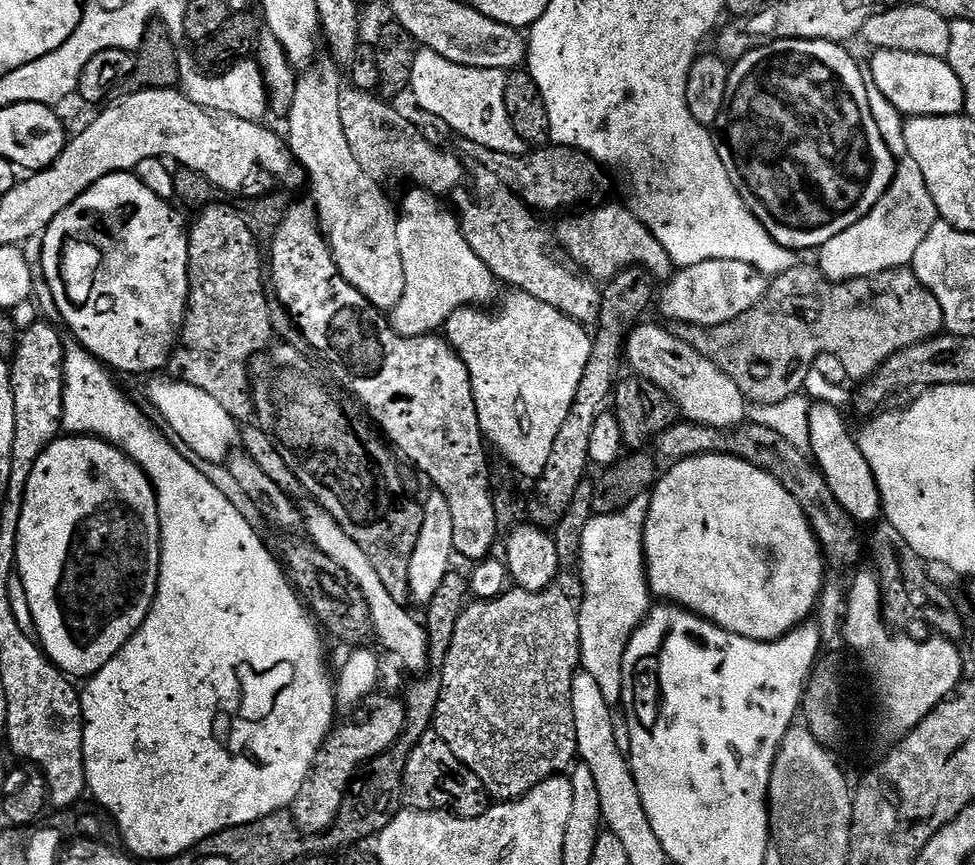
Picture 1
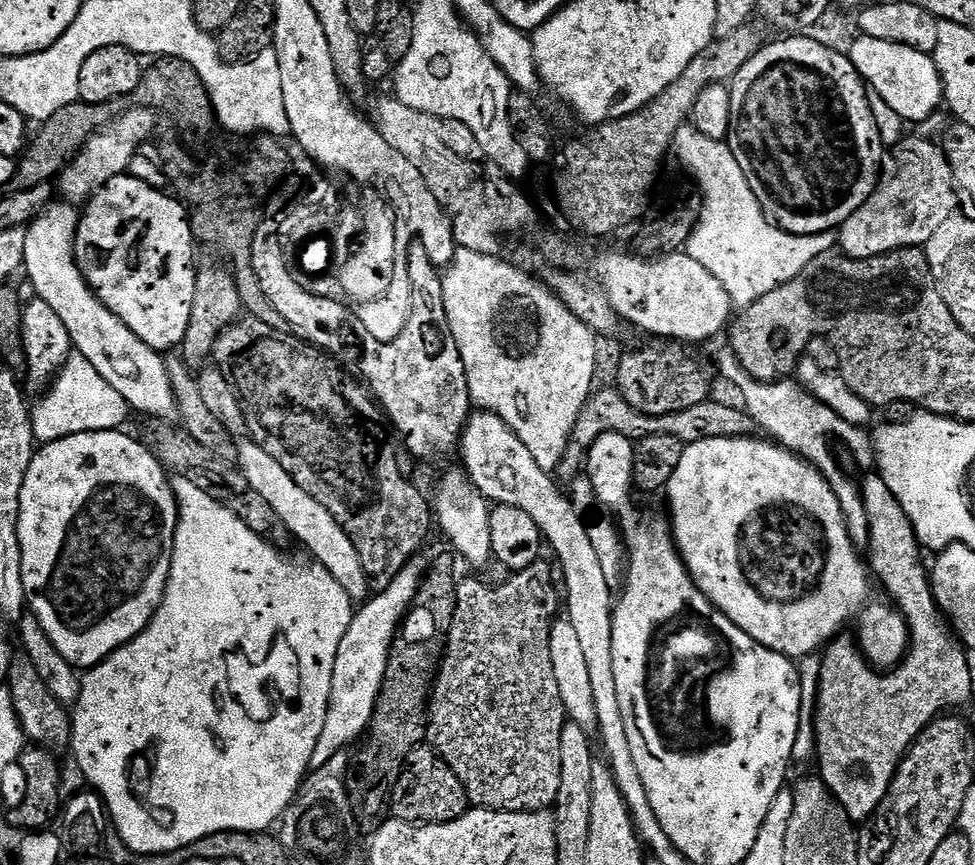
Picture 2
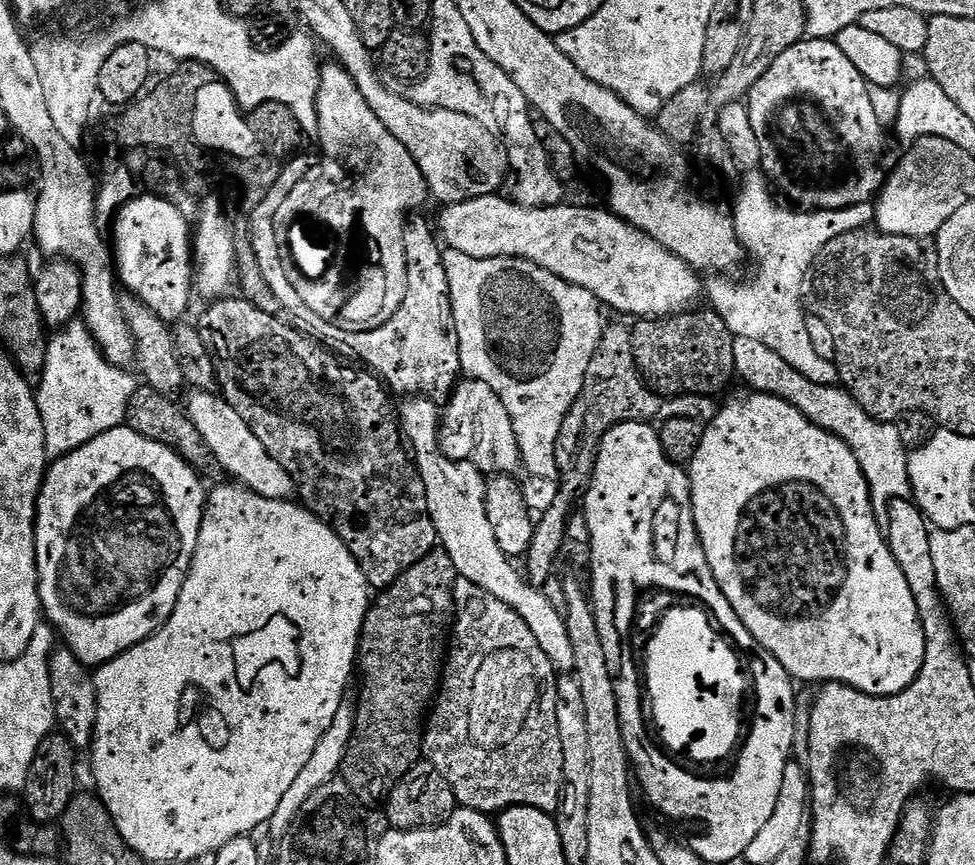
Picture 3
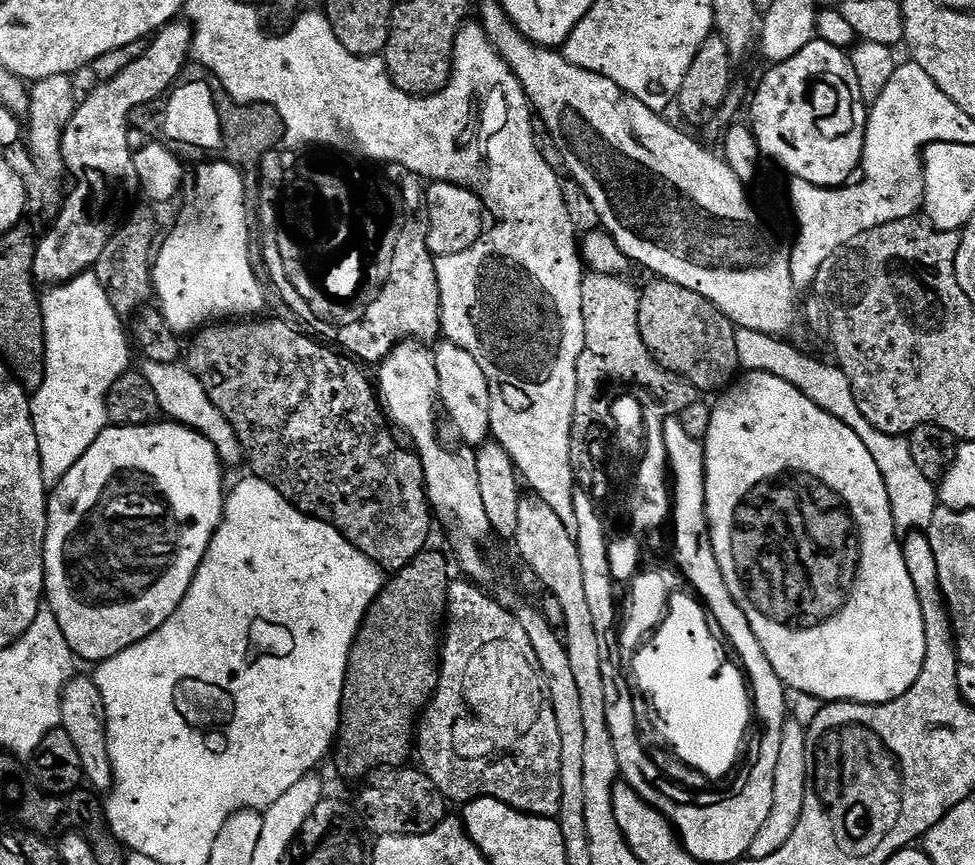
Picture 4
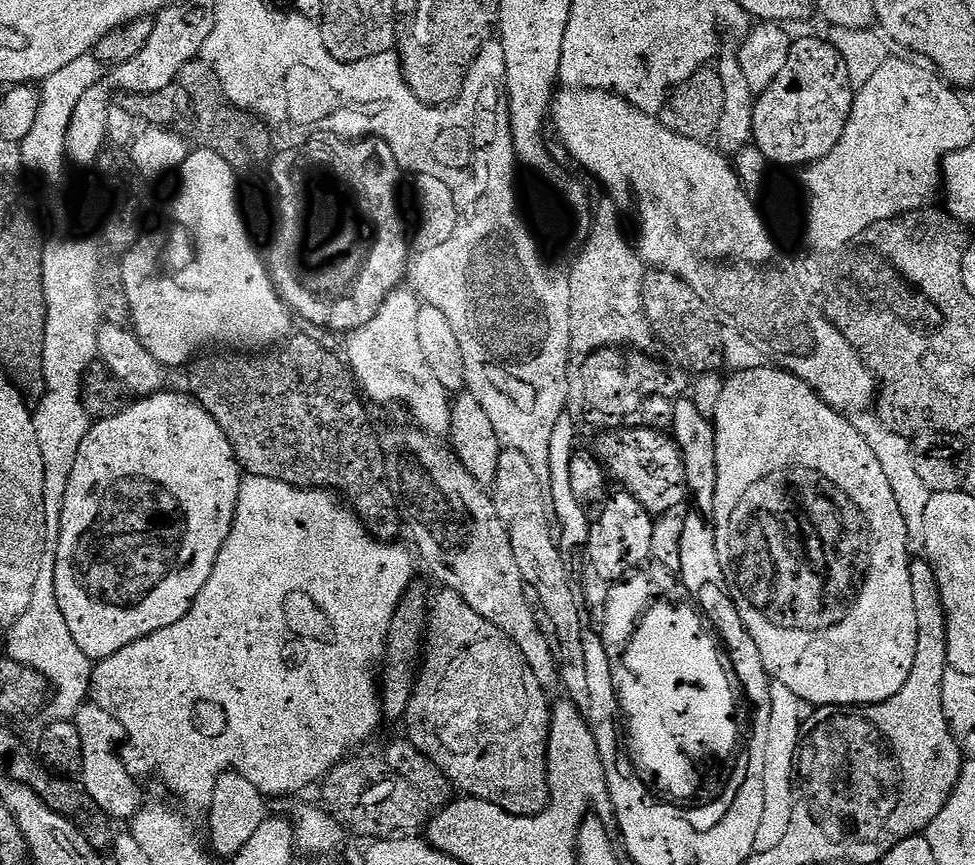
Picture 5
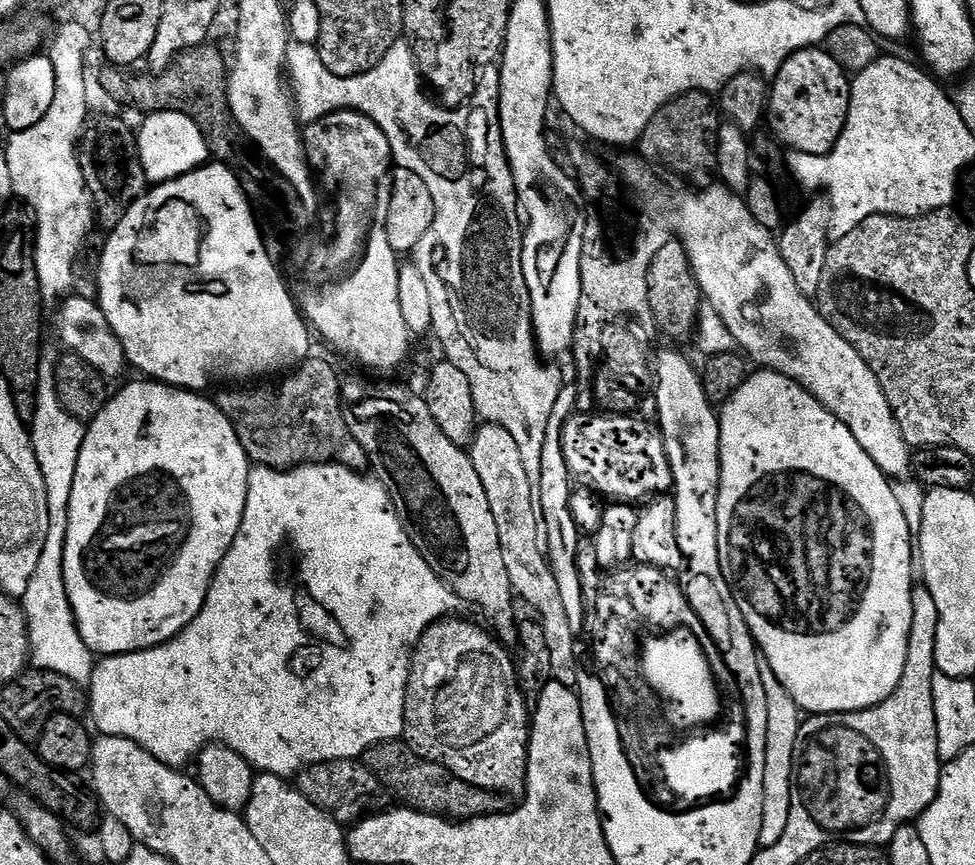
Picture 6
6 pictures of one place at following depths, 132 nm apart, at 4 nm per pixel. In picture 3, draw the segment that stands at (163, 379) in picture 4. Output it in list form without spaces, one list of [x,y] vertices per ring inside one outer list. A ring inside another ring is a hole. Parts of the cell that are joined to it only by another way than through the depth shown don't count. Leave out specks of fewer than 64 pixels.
[[[196,390],[192,392],[193,396],[186,403],[186,411],[190,422],[202,436],[202,442],[212,451],[212,457],[225,473],[228,472],[233,481],[239,482],[243,487],[249,488],[252,492],[257,492],[262,498],[271,500],[288,500],[293,495],[294,485],[290,474],[274,462],[274,458],[254,438],[250,426],[238,418],[238,414],[224,400],[223,395],[215,394],[208,390]]]

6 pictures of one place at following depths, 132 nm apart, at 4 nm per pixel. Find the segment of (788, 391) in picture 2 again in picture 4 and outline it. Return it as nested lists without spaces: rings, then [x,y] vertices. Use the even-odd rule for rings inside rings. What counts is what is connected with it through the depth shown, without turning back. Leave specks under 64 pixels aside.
[[[737,328],[736,341],[740,367],[744,372],[765,372],[774,374],[774,378],[784,378],[786,382],[790,382],[790,386],[802,390],[802,394],[806,394],[806,398],[810,398],[814,406],[822,406],[826,414],[834,414],[838,422],[846,422],[846,426],[850,426],[850,430],[854,430],[854,434],[862,438],[866,450],[870,450],[874,462],[878,462],[878,470],[886,482],[886,494],[890,494],[890,510],[897,533],[907,534],[928,529],[930,518],[934,518],[934,510],[938,507],[937,485],[928,480],[922,470],[918,470],[904,436],[884,434],[866,420],[854,402],[850,382],[841,368],[835,363],[823,364],[822,361],[807,356],[802,349],[787,344],[787,339],[762,334],[758,330]]]

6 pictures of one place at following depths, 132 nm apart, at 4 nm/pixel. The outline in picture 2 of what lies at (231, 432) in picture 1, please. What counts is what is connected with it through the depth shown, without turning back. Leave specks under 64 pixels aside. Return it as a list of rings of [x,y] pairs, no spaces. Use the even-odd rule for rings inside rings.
[[[68,202],[51,203],[40,217],[29,225],[26,230],[26,254],[24,255],[24,272],[26,278],[34,284],[38,299],[46,302],[58,318],[66,323],[67,330],[70,331],[73,347],[75,351],[86,358],[98,374],[122,394],[122,398],[127,402],[129,409],[133,413],[145,412],[160,422],[172,422],[177,419],[177,406],[175,392],[172,389],[172,374],[164,362],[165,357],[146,346],[144,342],[116,314],[114,314],[88,285],[88,281],[81,271],[75,254],[76,238],[80,224],[79,211]]]

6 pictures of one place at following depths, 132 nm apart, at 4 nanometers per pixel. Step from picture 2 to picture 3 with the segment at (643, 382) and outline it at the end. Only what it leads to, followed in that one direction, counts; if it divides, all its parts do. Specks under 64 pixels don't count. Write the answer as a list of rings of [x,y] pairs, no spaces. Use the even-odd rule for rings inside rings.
[[[685,310],[677,312],[674,316],[661,316],[659,318],[640,318],[635,321],[636,325],[631,325],[630,331],[632,333],[632,356],[636,359],[636,369],[640,372],[641,378],[645,384],[657,392],[660,396],[711,396],[715,397],[716,392],[720,392],[728,384],[728,379],[733,379],[734,369],[732,366],[732,341],[734,339],[728,328],[720,321],[720,315],[711,310],[705,312],[696,312],[697,310]]]

